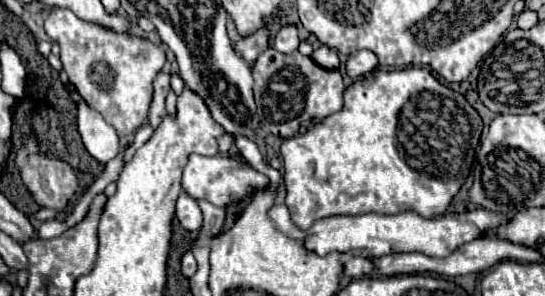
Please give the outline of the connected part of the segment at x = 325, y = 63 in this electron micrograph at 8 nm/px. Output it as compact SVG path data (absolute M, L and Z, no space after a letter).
M318 46L314 52L312 52L312 60L316 64L320 64L322 68L330 68L330 70L336 70L340 66L340 58L338 58L338 52L328 48L328 46Z

